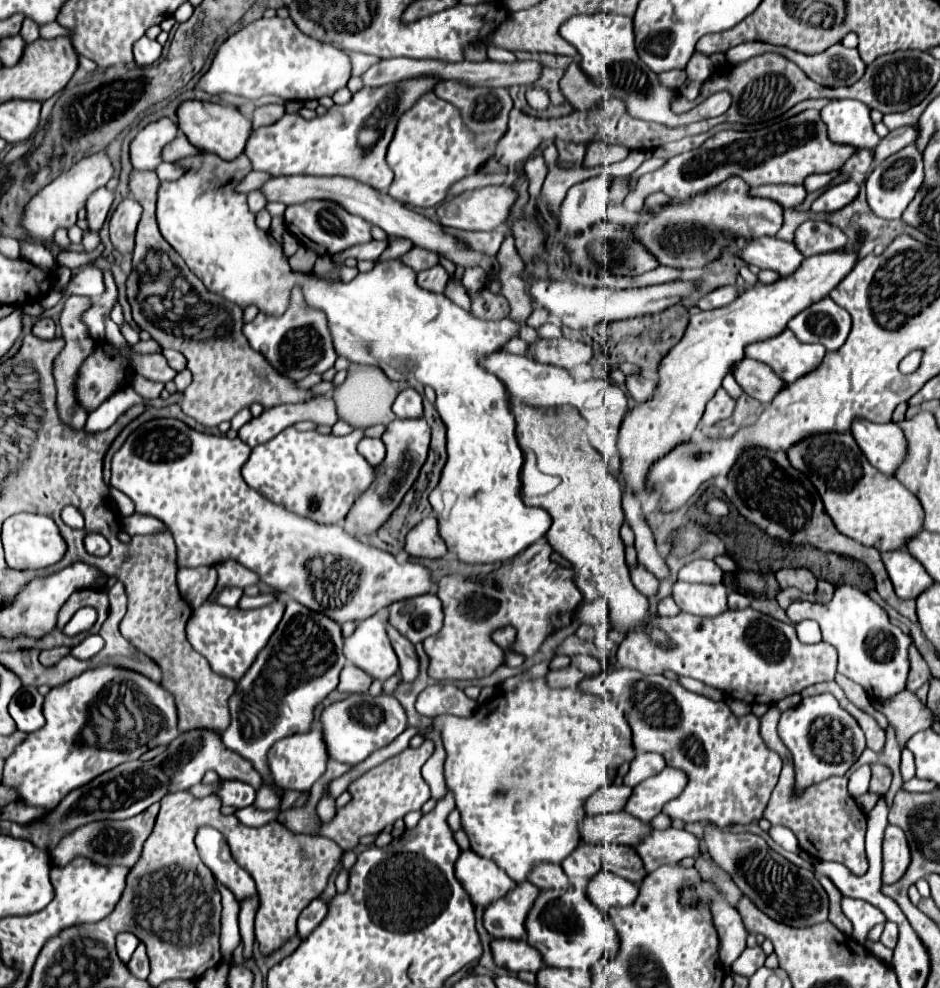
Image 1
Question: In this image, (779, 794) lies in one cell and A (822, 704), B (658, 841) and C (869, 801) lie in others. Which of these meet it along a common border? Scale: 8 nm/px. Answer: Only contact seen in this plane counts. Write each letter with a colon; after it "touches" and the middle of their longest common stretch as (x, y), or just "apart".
A: touches (793, 764)
B: apart
C: touches (858, 806)

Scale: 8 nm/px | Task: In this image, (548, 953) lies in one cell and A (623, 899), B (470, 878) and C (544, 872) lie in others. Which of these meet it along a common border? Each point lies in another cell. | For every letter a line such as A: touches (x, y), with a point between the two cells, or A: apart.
A: touches (592, 902)
B: apart
C: touches (553, 887)

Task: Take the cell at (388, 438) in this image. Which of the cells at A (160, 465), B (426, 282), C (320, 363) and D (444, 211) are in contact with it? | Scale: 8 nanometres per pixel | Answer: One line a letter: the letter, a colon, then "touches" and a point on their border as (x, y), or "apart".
A: touches (350, 535)
B: apart
C: apart
D: apart

